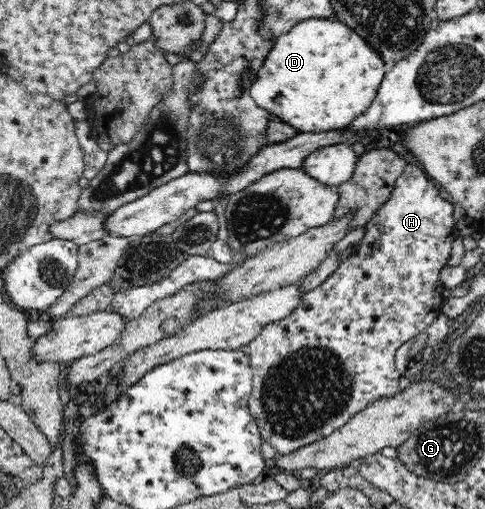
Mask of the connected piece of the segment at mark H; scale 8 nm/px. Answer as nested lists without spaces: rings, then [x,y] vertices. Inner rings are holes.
[[[411,159],[402,175],[398,176],[389,200],[374,210],[371,220],[363,228],[364,237],[351,246],[352,250],[345,260],[342,260],[324,282],[314,289],[304,292],[301,302],[297,308],[290,312],[290,316],[276,320],[276,322],[268,322],[266,326],[262,326],[258,336],[248,343],[249,359],[253,368],[253,389],[249,398],[249,409],[262,433],[263,442],[272,445],[277,450],[278,455],[290,454],[299,448],[308,446],[308,444],[324,440],[326,436],[330,436],[335,430],[342,428],[357,412],[369,406],[372,400],[376,400],[380,396],[394,396],[398,392],[398,380],[401,374],[394,365],[394,354],[410,338],[414,338],[426,330],[441,313],[445,297],[443,297],[444,288],[440,280],[440,273],[450,258],[452,242],[459,237],[456,218],[453,215],[454,205],[444,198],[442,192],[435,188],[434,183],[426,175],[424,168],[414,159]]]

